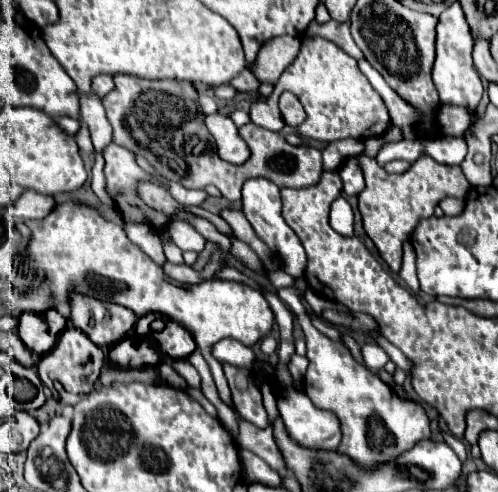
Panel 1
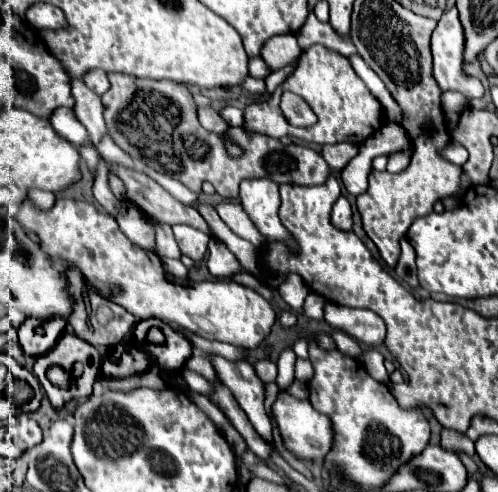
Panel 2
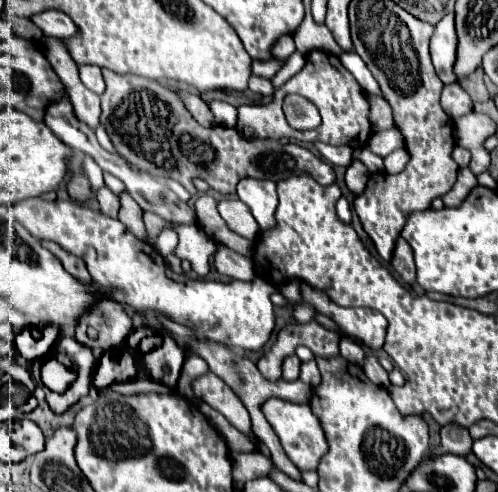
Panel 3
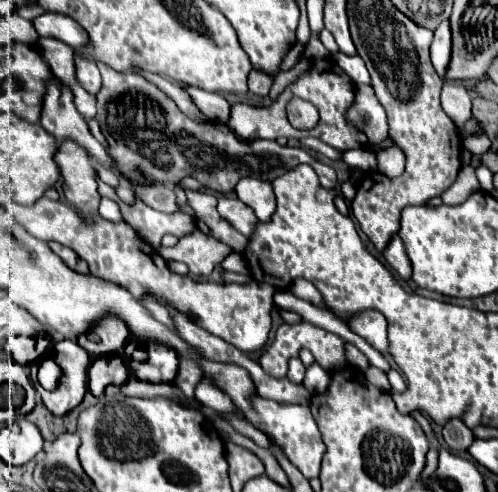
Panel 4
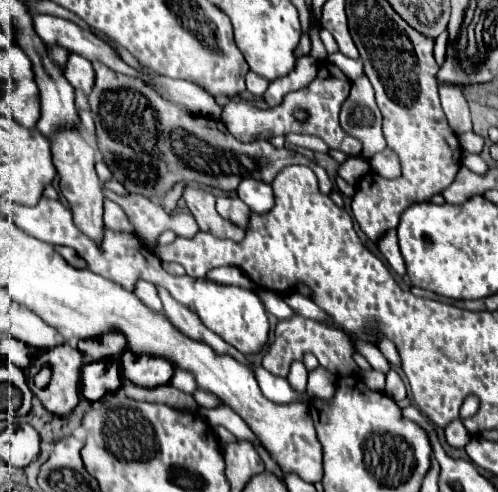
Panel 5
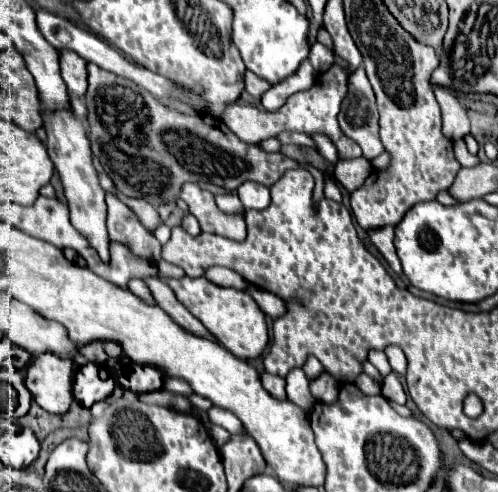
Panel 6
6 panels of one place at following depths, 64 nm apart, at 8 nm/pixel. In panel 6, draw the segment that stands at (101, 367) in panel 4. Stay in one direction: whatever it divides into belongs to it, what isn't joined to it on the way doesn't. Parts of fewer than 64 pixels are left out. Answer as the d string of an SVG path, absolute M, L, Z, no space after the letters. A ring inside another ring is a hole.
M84 364L76 368L74 376L74 398L80 406L92 408L92 404L106 400L116 386L112 376L100 378L100 368L96 364Z

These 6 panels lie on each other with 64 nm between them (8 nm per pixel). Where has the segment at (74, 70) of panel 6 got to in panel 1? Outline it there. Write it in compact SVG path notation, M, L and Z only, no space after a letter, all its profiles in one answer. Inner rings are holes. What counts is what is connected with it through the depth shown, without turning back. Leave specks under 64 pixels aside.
M98 74L92 78L92 90L102 98L106 96L106 92L110 92L114 88L114 82L112 82L112 76L108 74Z

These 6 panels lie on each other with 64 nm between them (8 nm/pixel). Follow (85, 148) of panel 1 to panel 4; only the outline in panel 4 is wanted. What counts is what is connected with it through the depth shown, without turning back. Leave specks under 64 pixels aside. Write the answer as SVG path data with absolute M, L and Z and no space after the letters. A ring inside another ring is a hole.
M99 177L98 192L101 196L106 196L118 202L124 220L138 232L138 236L148 242L154 250L158 250L158 244L162 240L164 234L174 234L178 238L186 236L192 232L192 228L196 228L194 218L186 212L176 212L176 214L164 214L160 210L154 210L146 204L142 204L140 198L134 200L134 204L126 206L120 198L117 197L115 190L109 185L102 182Z

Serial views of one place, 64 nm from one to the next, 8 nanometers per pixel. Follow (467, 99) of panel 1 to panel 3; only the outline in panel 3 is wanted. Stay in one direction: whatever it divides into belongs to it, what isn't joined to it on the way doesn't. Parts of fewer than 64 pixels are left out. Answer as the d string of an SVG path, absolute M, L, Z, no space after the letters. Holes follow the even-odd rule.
M454 14L444 16L434 28L432 40L430 40L430 56L432 64L436 68L438 78L444 84L456 82L456 76L452 72L454 60L456 60L456 30L454 30Z

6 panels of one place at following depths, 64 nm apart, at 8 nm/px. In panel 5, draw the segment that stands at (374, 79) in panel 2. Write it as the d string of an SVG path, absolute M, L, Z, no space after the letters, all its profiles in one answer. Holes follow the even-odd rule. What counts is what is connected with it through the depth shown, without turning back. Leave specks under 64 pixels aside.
M340 52L330 54L328 60L330 60L332 64L336 64L336 66L338 66L350 80L354 80L354 78L358 78L358 76L364 74L364 70L362 70L362 62L360 62L360 60L350 60L350 58L346 58L344 54L340 54Z

